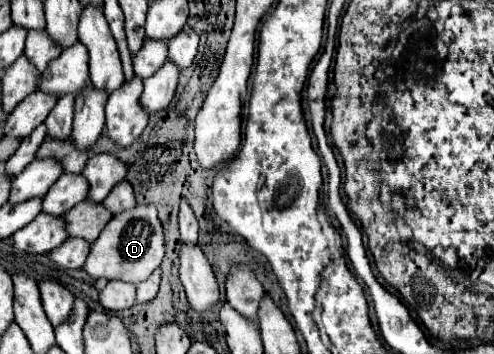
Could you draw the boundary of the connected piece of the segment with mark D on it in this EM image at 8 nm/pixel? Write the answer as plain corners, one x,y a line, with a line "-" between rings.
137,205
129,211
115,215
105,225
97,241
91,245
83,271
95,281
107,279
107,281
127,281
137,285
145,281
161,265
163,253
165,253
163,229
157,219
157,209
153,205

